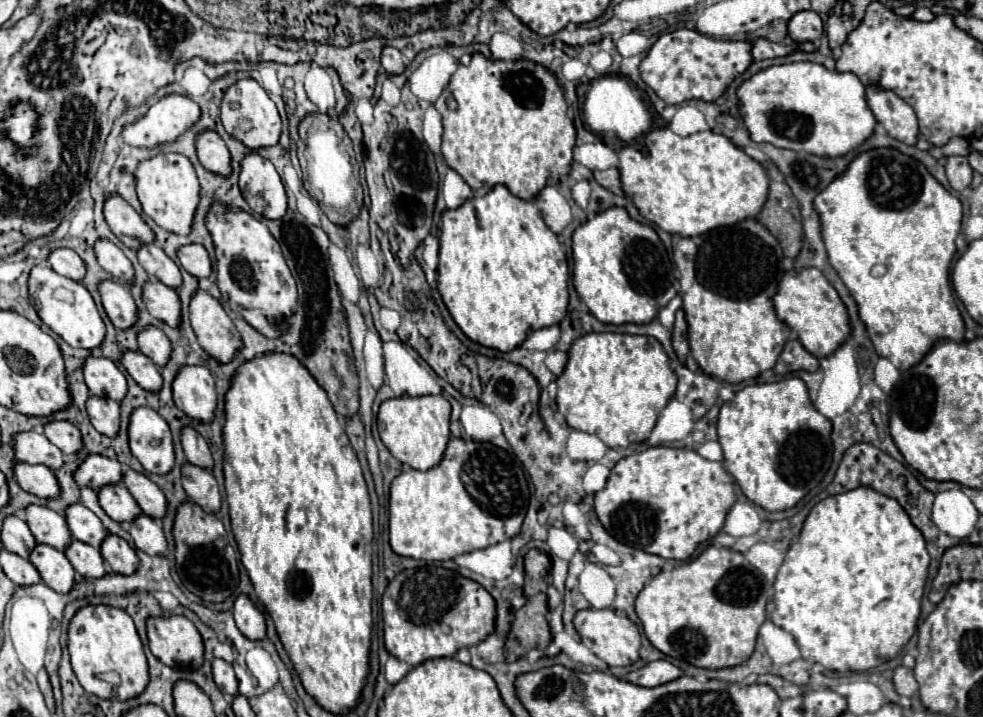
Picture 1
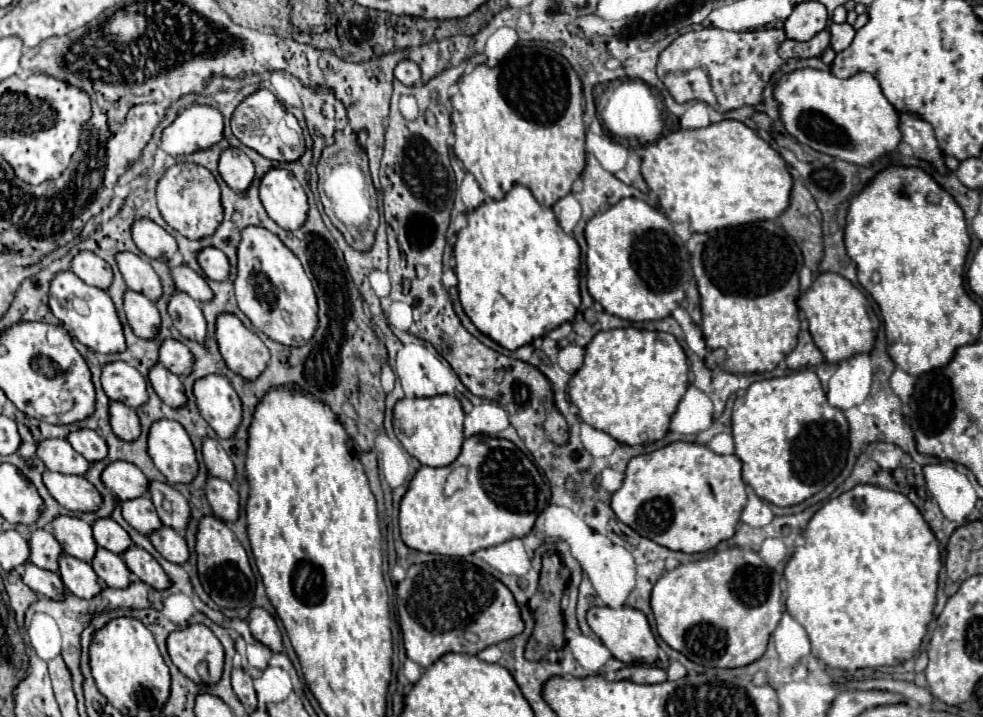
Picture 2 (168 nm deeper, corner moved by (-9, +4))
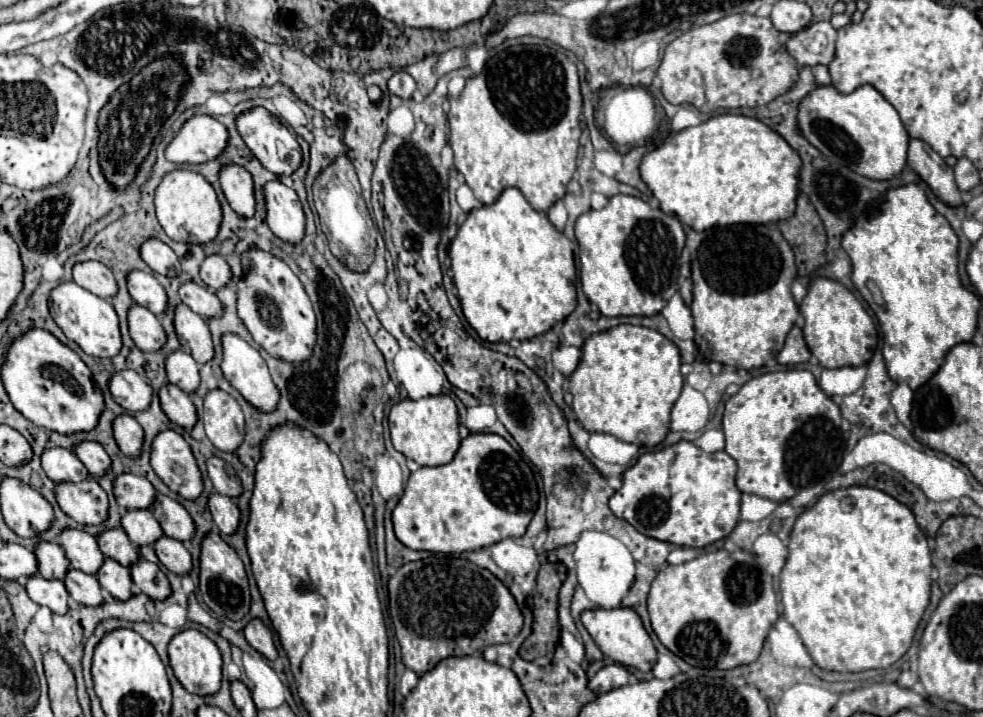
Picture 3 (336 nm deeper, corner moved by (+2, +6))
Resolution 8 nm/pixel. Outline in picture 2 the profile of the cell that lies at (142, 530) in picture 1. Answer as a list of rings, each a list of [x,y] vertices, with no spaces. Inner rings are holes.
[[[162,526],[158,530],[154,530],[150,534],[150,540],[154,544],[154,548],[164,556],[168,558],[170,562],[174,564],[182,564],[188,560],[188,546],[186,546],[186,540],[180,532],[176,532],[174,528],[170,526]]]

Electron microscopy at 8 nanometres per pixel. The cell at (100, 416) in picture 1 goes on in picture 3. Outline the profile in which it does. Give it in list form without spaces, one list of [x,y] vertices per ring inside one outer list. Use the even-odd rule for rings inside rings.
[[[121,414],[115,424],[113,424],[115,440],[125,456],[137,458],[141,456],[141,446],[143,446],[143,428],[131,414]]]

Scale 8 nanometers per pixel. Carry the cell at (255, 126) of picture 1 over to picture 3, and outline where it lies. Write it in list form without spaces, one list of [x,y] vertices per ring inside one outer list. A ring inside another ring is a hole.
[[[253,108],[243,112],[237,118],[237,130],[243,136],[249,150],[253,152],[253,156],[275,176],[291,176],[301,166],[301,146],[297,138],[265,108]]]

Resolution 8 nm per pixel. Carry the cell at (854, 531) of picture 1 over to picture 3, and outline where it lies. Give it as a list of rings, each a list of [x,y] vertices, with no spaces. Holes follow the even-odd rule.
[[[849,486],[849,488],[839,488],[833,492],[823,494],[811,508],[805,510],[795,520],[791,540],[789,540],[789,558],[785,568],[781,570],[781,604],[783,604],[783,618],[793,624],[793,628],[799,632],[803,644],[807,646],[813,662],[823,668],[823,670],[833,670],[833,672],[863,672],[867,668],[887,668],[895,664],[911,646],[913,634],[923,618],[925,608],[929,606],[929,596],[931,596],[931,550],[927,546],[927,538],[923,530],[919,528],[913,512],[897,502],[893,496],[877,490],[877,488],[867,488],[867,486]]]

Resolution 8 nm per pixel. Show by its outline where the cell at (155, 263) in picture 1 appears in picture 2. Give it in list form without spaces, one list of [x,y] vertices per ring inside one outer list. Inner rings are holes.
[[[186,264],[184,266],[176,266],[176,268],[170,268],[170,274],[172,274],[172,280],[174,280],[176,290],[186,292],[194,300],[200,300],[200,302],[212,300],[212,290],[206,284],[206,280],[200,274],[196,274],[192,268],[188,268]]]

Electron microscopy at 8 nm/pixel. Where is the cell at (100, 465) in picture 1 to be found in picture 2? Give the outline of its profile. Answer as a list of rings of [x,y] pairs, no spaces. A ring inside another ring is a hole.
[[[112,462],[112,464],[108,464],[102,472],[102,482],[120,500],[138,498],[148,488],[146,476],[140,472],[140,468],[136,468],[130,462]]]

